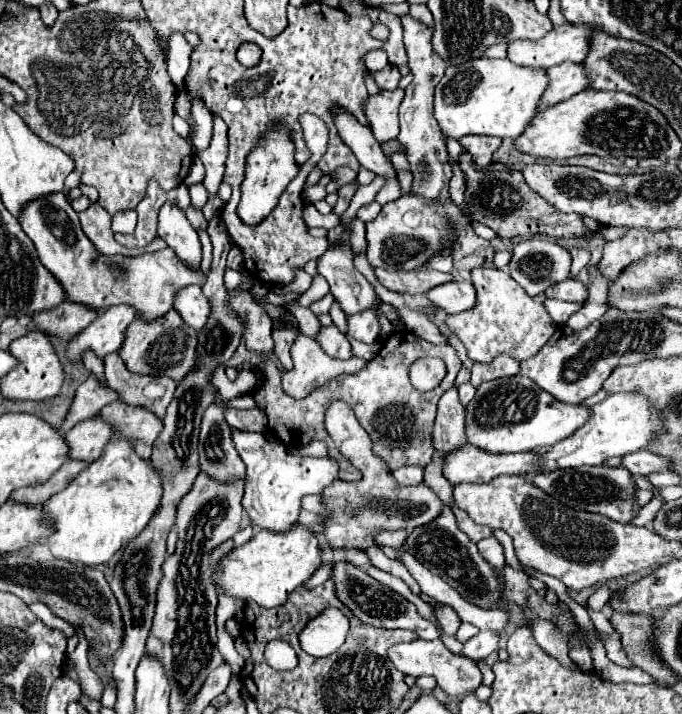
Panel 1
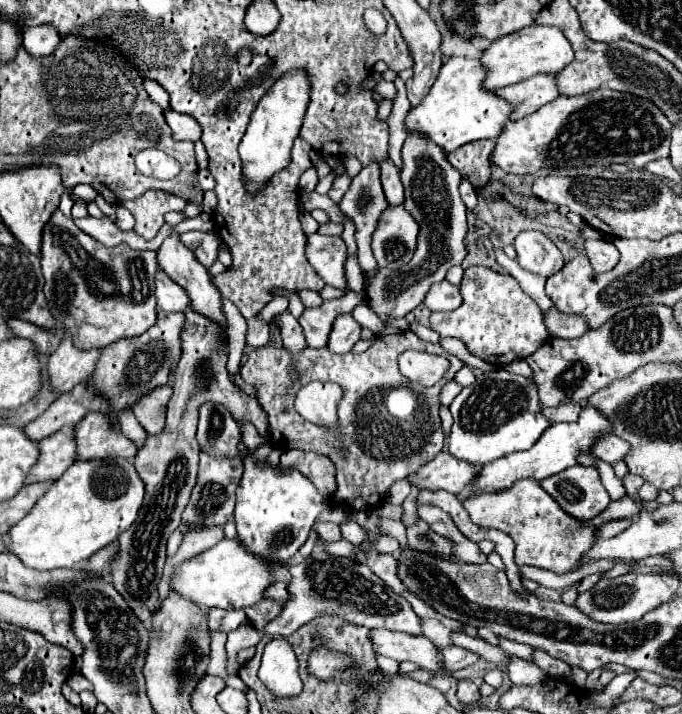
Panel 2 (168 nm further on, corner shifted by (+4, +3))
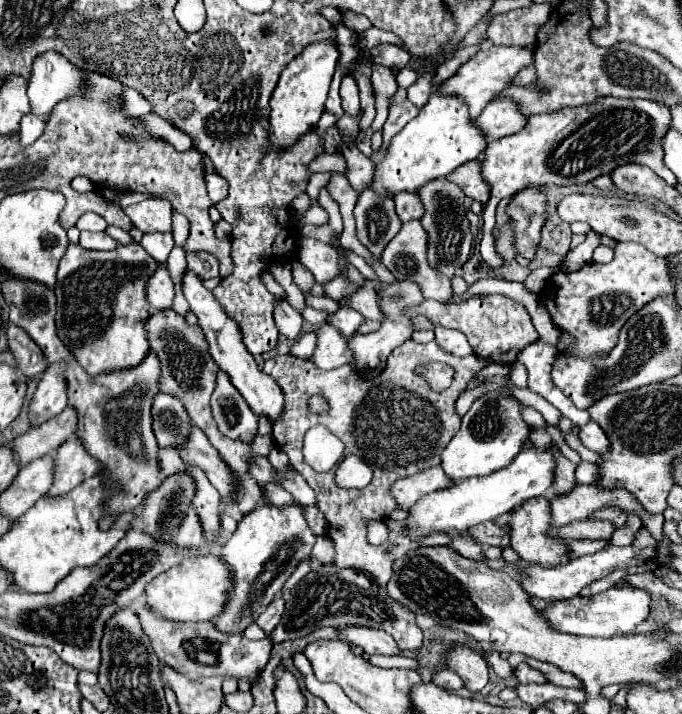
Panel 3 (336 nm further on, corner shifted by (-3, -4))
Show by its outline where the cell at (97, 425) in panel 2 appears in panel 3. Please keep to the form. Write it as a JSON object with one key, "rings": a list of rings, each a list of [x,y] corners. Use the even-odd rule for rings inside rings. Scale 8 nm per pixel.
{"rings":[[[78,436],[66,440],[56,452],[56,464],[54,464],[56,478],[48,494],[50,496],[66,494],[82,480],[100,474],[102,470],[104,470],[102,462],[94,460],[90,452],[86,452],[86,446],[82,444],[82,440],[78,440]]]}

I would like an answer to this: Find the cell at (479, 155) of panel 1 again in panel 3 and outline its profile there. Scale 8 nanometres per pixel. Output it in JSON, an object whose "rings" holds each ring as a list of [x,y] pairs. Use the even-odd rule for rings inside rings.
{"rings":[[[482,160],[466,162],[466,164],[462,164],[462,168],[456,168],[446,178],[450,182],[456,182],[468,198],[486,204],[486,200],[490,198],[490,184],[486,184],[486,180],[482,180],[482,166],[480,164],[482,164]]]}

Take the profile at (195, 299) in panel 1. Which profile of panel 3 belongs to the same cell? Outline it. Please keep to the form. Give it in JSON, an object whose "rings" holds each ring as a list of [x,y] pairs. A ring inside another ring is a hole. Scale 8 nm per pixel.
{"rings":[[[158,266],[158,270],[152,274],[152,278],[148,280],[148,286],[146,286],[146,294],[148,294],[148,302],[154,308],[158,308],[158,310],[172,308],[172,304],[174,304],[174,282],[172,282],[166,266]]]}

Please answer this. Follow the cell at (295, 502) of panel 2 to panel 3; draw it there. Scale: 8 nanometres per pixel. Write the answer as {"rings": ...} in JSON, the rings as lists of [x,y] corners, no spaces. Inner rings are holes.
{"rings":[[[298,502],[284,508],[262,504],[244,514],[238,522],[236,532],[220,550],[222,560],[226,560],[234,572],[234,590],[230,594],[226,610],[212,622],[222,632],[244,632],[246,626],[252,624],[260,612],[264,612],[262,606],[268,606],[276,598],[296,566],[310,556],[314,542],[316,534],[306,524],[304,506]]]}

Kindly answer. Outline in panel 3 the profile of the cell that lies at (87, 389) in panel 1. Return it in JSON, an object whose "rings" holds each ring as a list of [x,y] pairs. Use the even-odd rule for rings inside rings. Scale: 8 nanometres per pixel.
{"rings":[[[64,408],[56,418],[48,420],[46,424],[32,426],[26,434],[18,436],[12,442],[12,450],[18,452],[18,460],[22,466],[30,464],[36,458],[56,452],[70,436],[76,434],[78,428],[78,412],[74,408]]]}

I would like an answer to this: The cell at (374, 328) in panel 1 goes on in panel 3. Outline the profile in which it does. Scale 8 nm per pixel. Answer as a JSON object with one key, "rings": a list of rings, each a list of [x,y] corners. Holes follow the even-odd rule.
{"rings":[[[322,324],[318,330],[318,346],[312,356],[314,364],[318,364],[318,368],[322,370],[332,370],[344,364],[352,364],[354,352],[350,352],[348,340],[350,338],[342,336],[338,328],[334,328],[332,324]]]}

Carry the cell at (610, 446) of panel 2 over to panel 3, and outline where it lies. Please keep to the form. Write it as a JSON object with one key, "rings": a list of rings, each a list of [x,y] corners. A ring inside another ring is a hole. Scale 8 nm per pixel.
{"rings":[[[588,422],[584,428],[580,428],[580,440],[586,448],[590,448],[598,454],[606,454],[610,448],[610,440],[606,438],[606,434],[602,432],[602,428],[596,422]]]}

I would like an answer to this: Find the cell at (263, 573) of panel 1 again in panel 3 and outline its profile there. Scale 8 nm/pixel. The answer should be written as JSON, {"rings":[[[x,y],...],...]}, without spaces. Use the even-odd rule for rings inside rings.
{"rings":[[[218,554],[210,556],[194,556],[186,558],[182,564],[162,572],[162,576],[154,578],[146,586],[146,602],[166,620],[180,622],[202,622],[212,620],[226,608],[226,600],[230,596],[230,584],[234,584],[234,576],[230,576],[230,568]]]}

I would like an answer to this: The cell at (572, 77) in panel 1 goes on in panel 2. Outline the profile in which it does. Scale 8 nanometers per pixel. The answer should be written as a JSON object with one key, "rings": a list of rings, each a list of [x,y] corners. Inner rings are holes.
{"rings":[[[541,73],[527,81],[497,89],[495,93],[513,107],[513,111],[509,115],[511,121],[523,119],[525,115],[533,113],[535,109],[543,107],[545,103],[553,101],[559,95],[555,89],[555,75],[549,75],[549,73],[545,73],[545,75]]]}

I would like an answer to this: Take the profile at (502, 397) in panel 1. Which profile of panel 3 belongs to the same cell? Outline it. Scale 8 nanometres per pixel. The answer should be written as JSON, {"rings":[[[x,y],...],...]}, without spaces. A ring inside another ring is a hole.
{"rings":[[[486,392],[474,400],[472,408],[462,418],[458,434],[444,448],[442,468],[454,482],[502,470],[522,452],[530,432],[532,428],[522,418],[522,402],[518,398],[500,392]]]}

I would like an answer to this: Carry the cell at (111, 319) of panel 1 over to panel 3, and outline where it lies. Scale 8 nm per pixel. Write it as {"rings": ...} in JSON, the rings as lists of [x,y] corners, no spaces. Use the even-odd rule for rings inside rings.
{"rings":[[[50,364],[42,374],[42,380],[30,404],[32,426],[58,416],[68,406],[66,376],[62,376],[62,372],[66,372],[66,364]]]}

